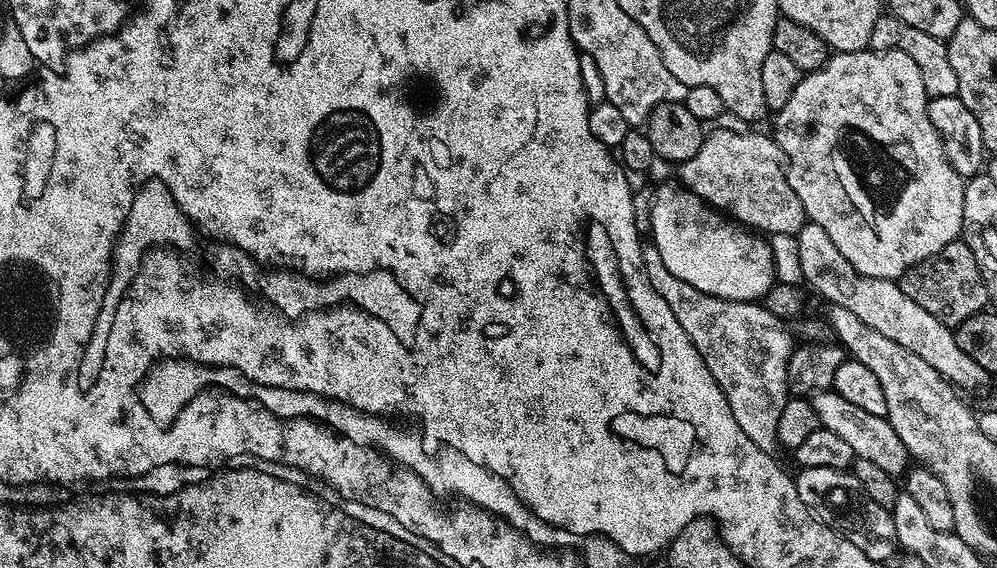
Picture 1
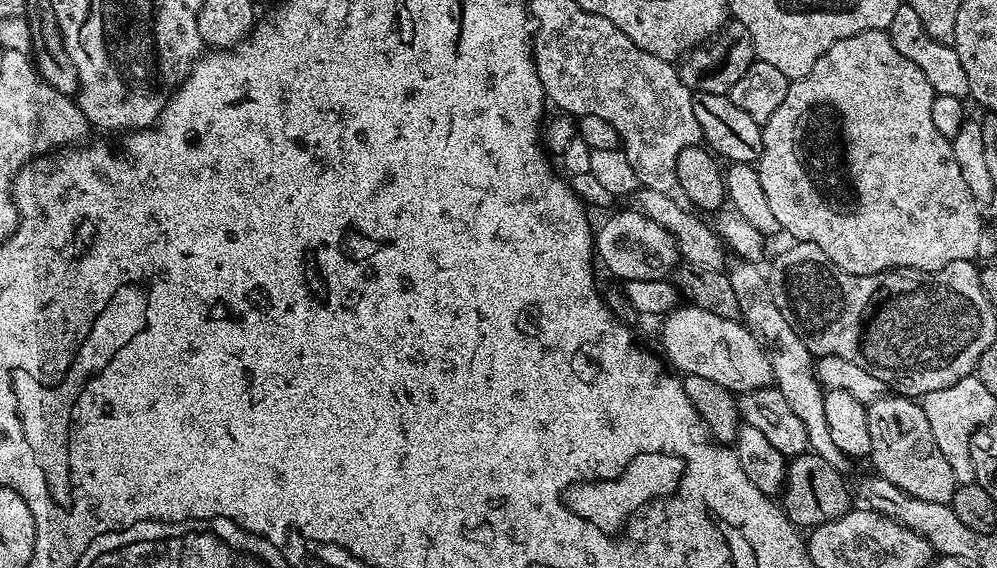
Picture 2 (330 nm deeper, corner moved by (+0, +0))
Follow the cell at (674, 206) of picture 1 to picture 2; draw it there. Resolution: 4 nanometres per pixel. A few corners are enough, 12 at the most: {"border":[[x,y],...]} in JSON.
{"border":[[639,210],[594,236],[594,252],[620,282],[663,280],[676,240]]}

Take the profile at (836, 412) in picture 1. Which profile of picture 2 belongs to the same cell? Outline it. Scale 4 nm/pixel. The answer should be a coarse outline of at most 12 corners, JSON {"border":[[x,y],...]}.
{"border":[[676,307],[663,355],[677,373],[734,394],[773,383],[764,345],[740,320]]}

